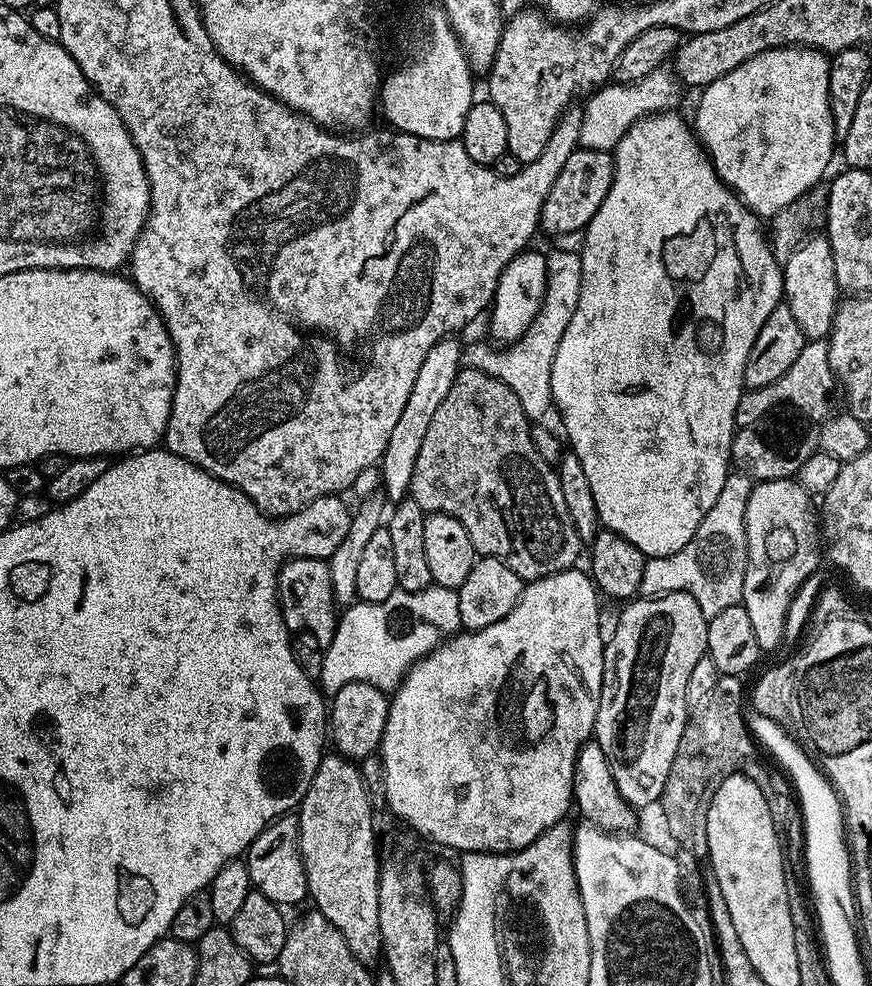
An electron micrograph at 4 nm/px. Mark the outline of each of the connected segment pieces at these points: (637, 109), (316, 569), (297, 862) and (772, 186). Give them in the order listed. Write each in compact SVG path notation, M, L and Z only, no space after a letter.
M660 72L647 75L642 80L635 83L619 83L609 82L595 89L596 93L589 98L584 104L584 113L578 117L580 125L580 143L579 147L584 150L608 150L615 145L618 137L621 135L622 129L633 118L639 117L641 114L647 113L649 110L664 110L669 107L668 104L672 100L672 84L673 79L669 76L662 76Z
M293 558L287 561L280 570L278 591L280 613L288 623L289 633L297 637L309 636L317 644L317 649L328 648L336 633L338 605L327 559Z
M299 815L282 816L263 828L256 841L248 847L246 863L253 889L266 898L281 906L296 904L300 899L305 899L308 896L308 879L304 859L300 857Z
M781 46L771 48L765 52L758 52L750 57L749 60L742 62L734 68L719 76L714 82L703 85L700 96L700 105L696 108L696 124L699 139L704 144L716 172L719 173L721 180L724 181L737 196L743 200L757 217L771 218L783 208L791 207L799 201L800 194L808 191L824 174L828 168L828 163L832 160L832 147L837 147L838 137L836 127L832 121L832 111L830 110L830 98L828 97L828 87L830 86L830 60L820 49L811 46Z

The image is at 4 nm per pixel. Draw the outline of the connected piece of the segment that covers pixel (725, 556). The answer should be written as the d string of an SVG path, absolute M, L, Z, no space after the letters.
M705 512L694 538L682 546L673 556L654 556L644 561L640 575L641 597L665 596L667 592L685 592L698 602L702 614L712 617L722 614L726 606L741 603L744 598L744 566L746 545L744 534L730 536L724 532L724 524L710 522L710 514Z

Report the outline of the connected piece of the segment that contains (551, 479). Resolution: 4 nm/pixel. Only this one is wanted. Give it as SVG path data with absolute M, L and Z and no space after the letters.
M475 366L461 367L460 371L456 373L452 385L446 390L446 396L438 402L438 408L434 410L434 418L430 418L430 426L426 426L426 436L422 438L422 446L418 450L418 458L414 462L414 474L410 489L410 499L418 502L422 511L426 514L445 512L458 518L458 522L462 522L462 526L466 526L466 534L470 534L470 542L477 554L493 556L504 561L504 564L510 566L510 570L514 570L514 574L518 574L520 579L525 582L539 580L540 577L549 576L552 572L562 572L570 564L567 554L564 553L564 527L567 529L570 521L562 494L560 477L554 471L553 465L547 464L538 454L532 441L532 430L533 425L530 423L528 415L522 410L522 402L518 402L518 394L514 394L514 390L510 390L510 386L506 386L489 372L481 372Z

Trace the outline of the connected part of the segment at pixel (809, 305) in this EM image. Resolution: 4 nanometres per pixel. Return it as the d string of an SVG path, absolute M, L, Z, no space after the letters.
M820 238L803 243L788 256L782 264L784 273L783 303L788 305L790 314L799 328L799 332L805 341L820 342L827 337L832 329L832 315L838 302L838 285L836 283L836 271L832 261L832 247L827 239Z

